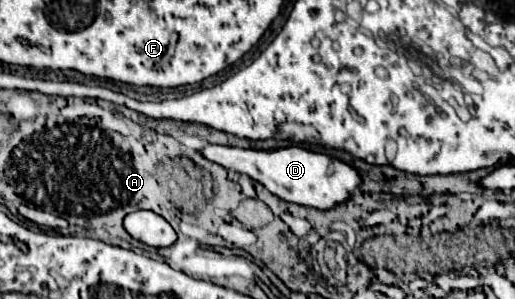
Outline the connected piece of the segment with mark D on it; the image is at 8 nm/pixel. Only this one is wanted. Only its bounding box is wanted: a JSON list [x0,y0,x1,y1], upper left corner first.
[202,145,362,211]

